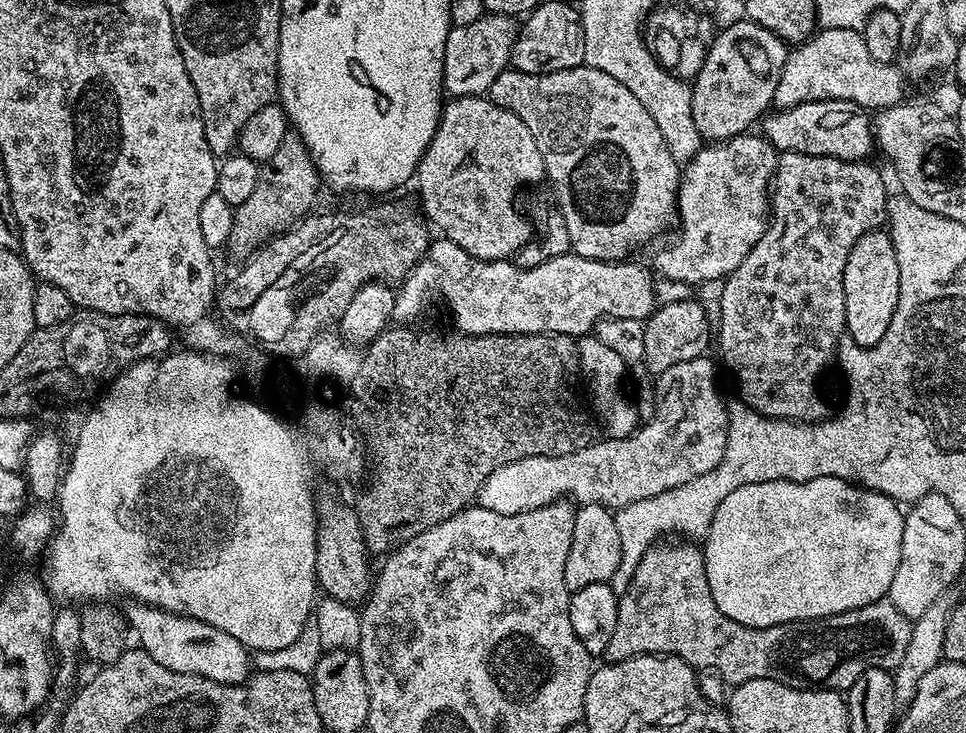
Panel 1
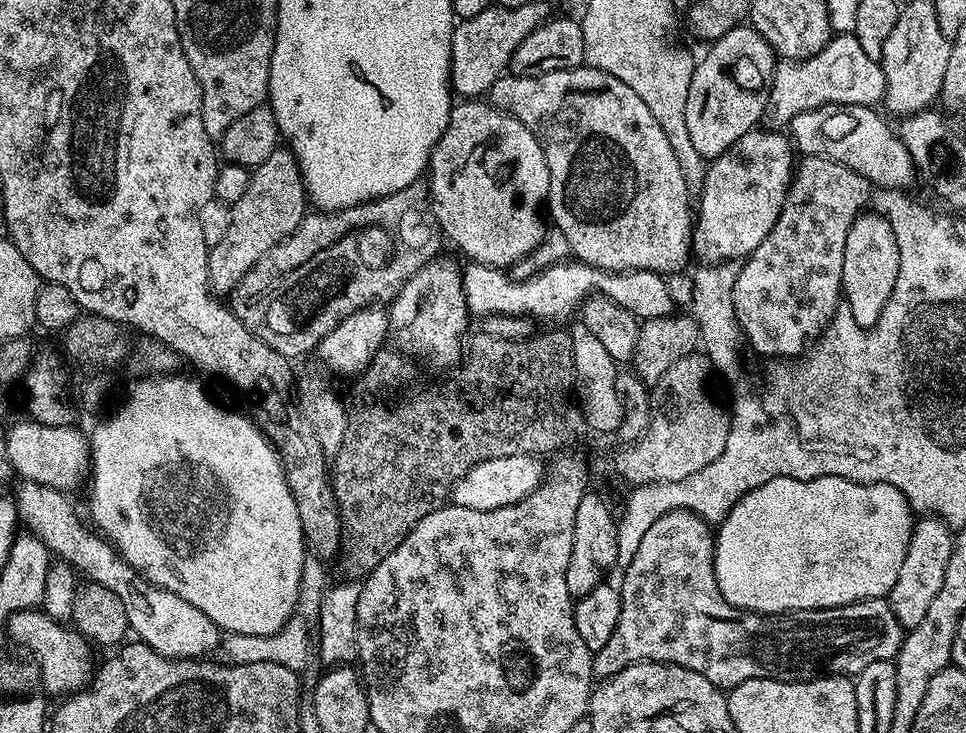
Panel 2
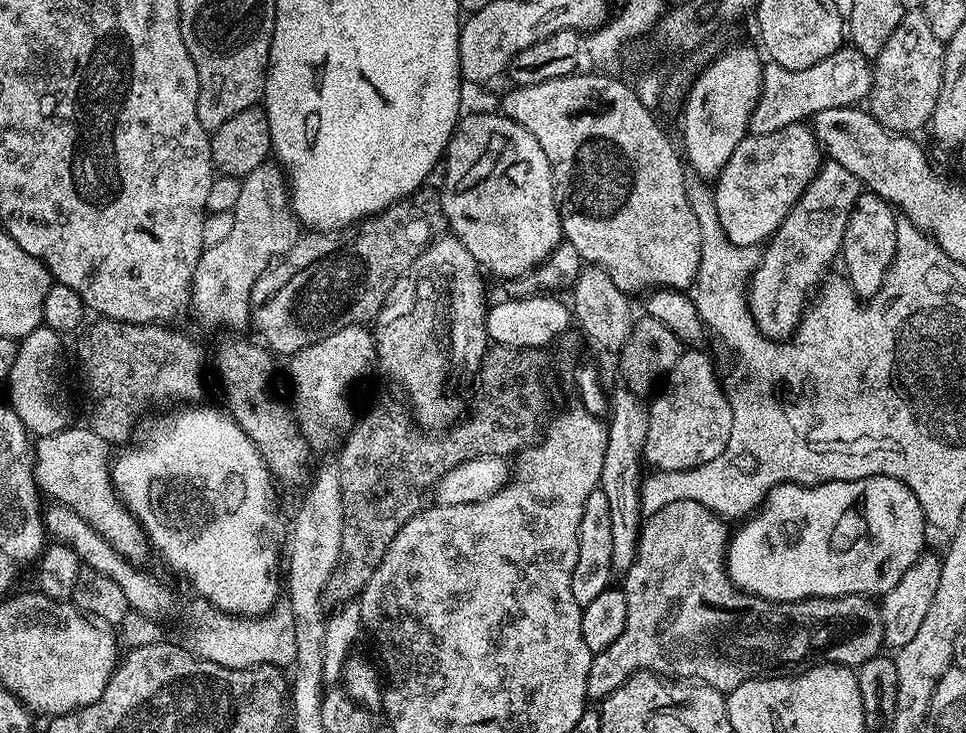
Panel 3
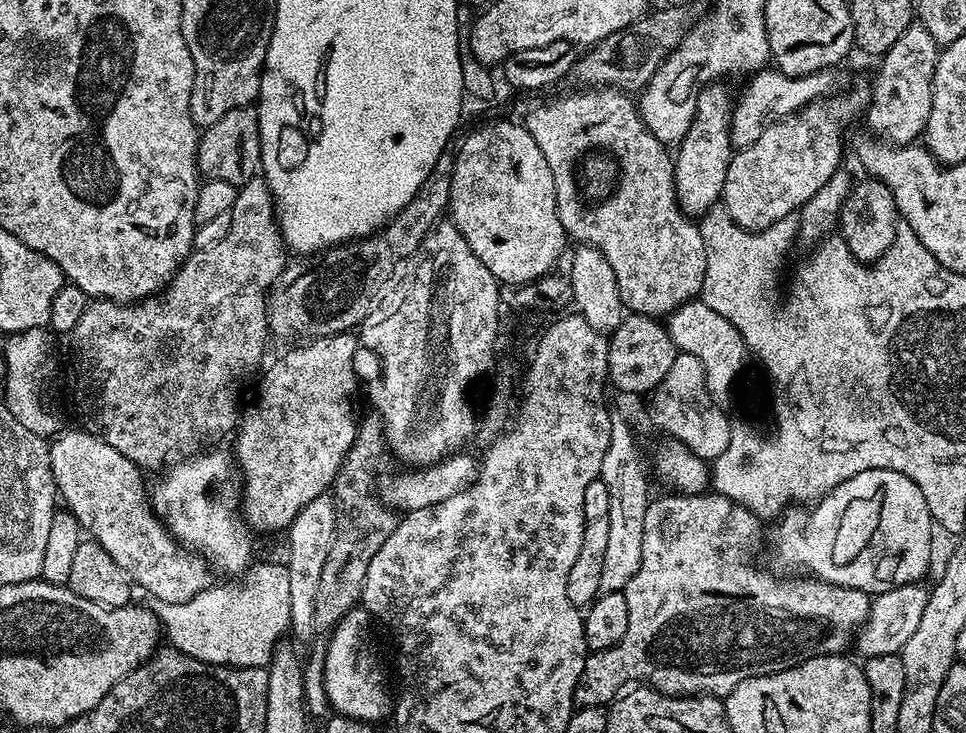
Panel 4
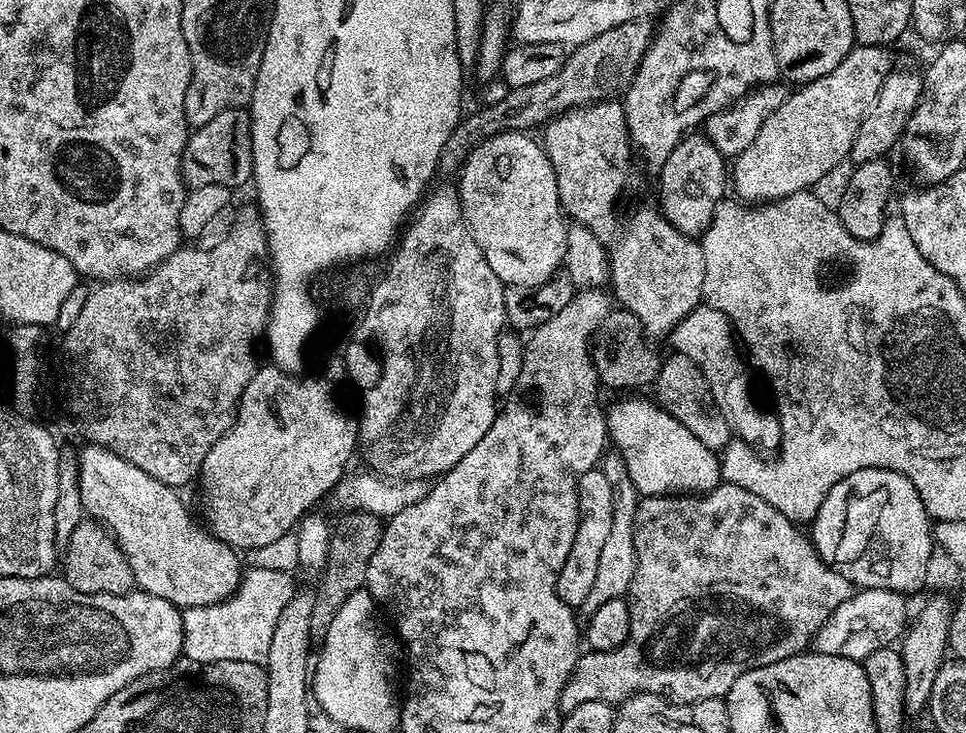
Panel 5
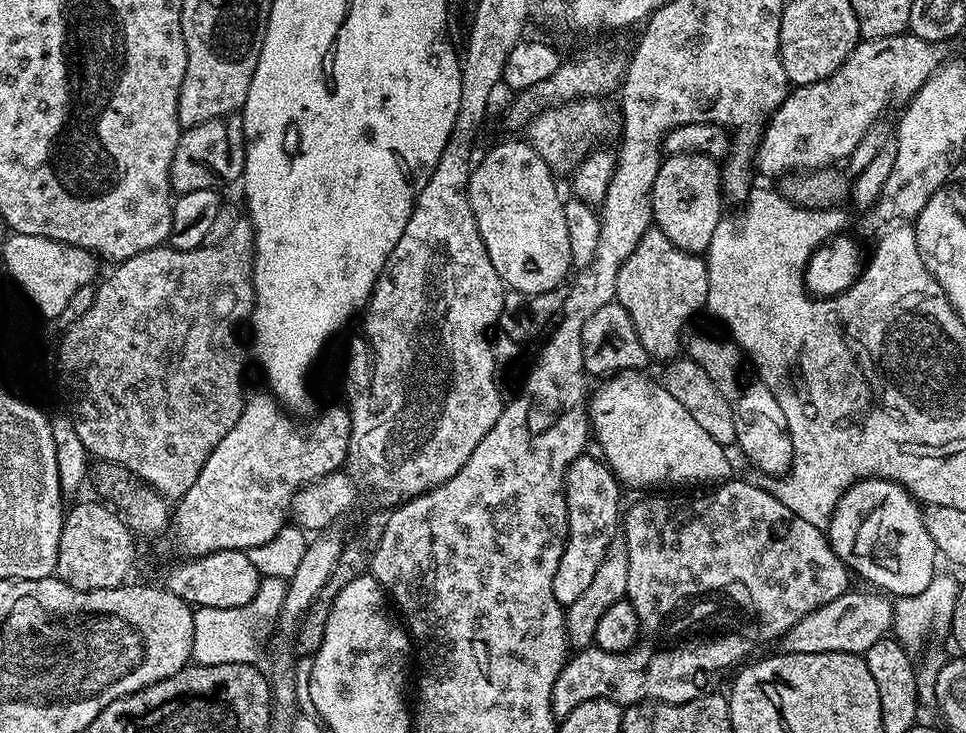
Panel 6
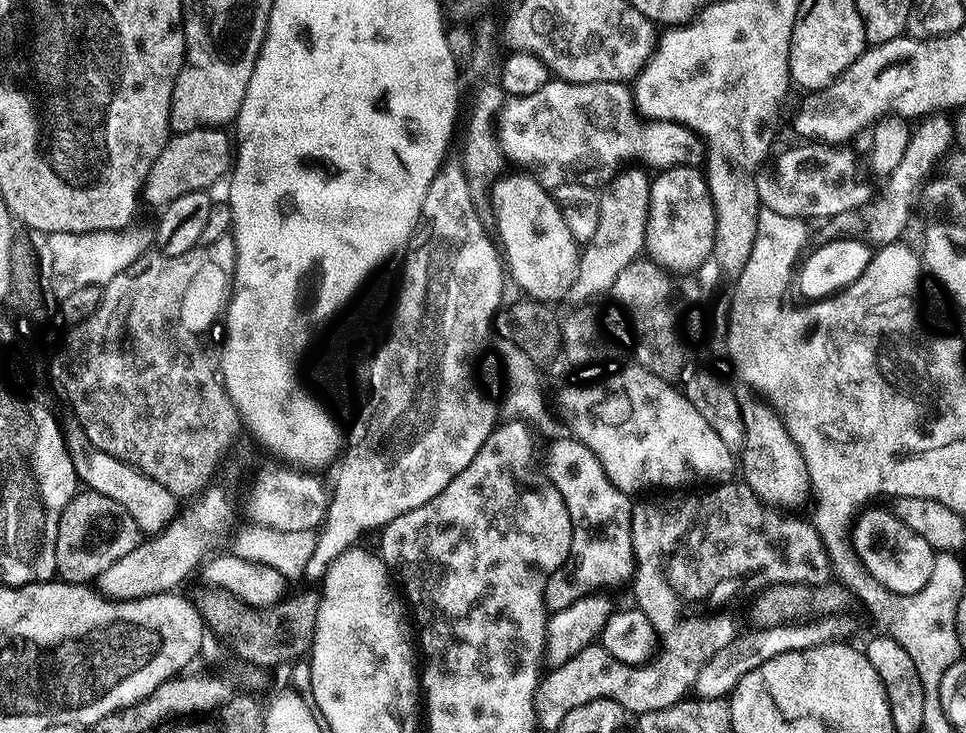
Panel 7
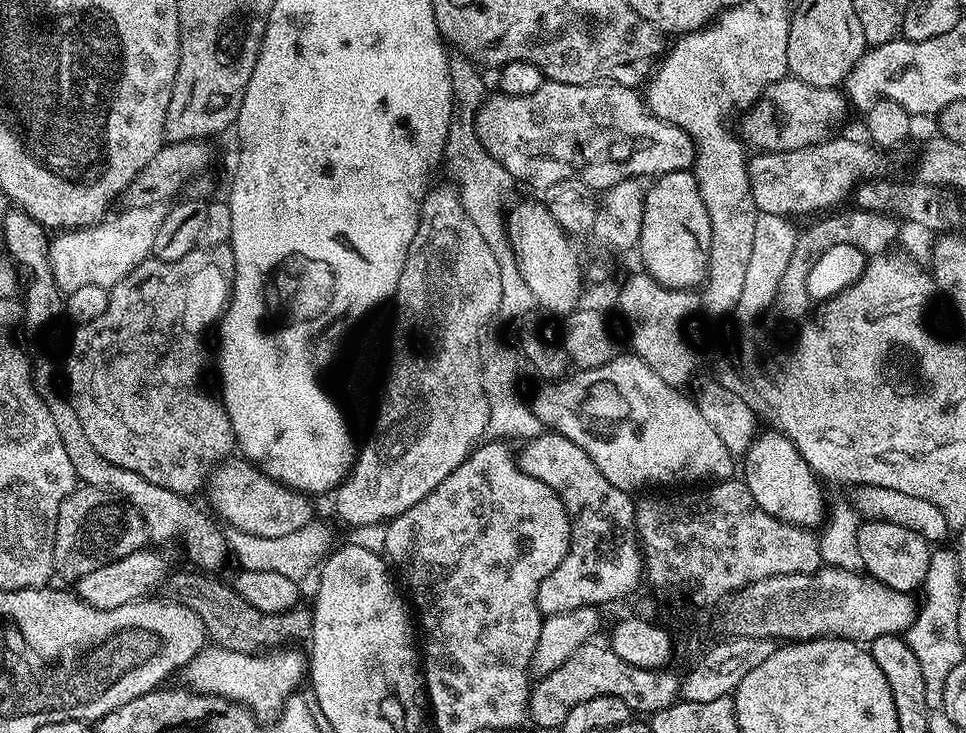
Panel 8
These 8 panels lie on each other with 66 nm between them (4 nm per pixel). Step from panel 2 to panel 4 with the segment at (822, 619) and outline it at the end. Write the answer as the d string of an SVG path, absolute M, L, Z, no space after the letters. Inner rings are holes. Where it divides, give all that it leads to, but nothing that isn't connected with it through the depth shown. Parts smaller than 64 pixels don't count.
M672 494L676 496L660 496L649 499L648 509L646 510L646 518L644 519L644 533L642 534L642 566L638 566L638 574L634 574L634 578L630 578L630 582L624 588L624 597L626 598L626 607L630 609L630 626L626 630L626 638L622 638L622 642L618 642L614 646L610 646L601 652L589 652L586 658L586 666L582 670L582 678L578 678L578 686L576 687L577 705L586 708L600 708L601 706L611 705L612 701L617 699L629 686L635 685L637 682L643 682L645 685L651 686L657 692L664 692L668 696L694 696L697 694L711 694L717 698L729 696L734 690L734 686L738 686L738 682L742 682L746 678L754 678L755 676L765 676L771 672L781 672L787 668L798 666L802 661L809 660L815 656L835 656L845 651L844 647L853 643L854 637L857 635L858 629L863 625L864 621L868 619L872 610L872 600L869 593L858 590L857 588L847 588L846 586L838 586L831 584L825 580L817 580L815 578L803 578L804 580L779 580L776 576L771 576L768 572L759 572L758 569L752 565L752 543L760 536L760 524L762 524L761 517L757 516L746 506L742 506L738 502L734 502L725 496L717 496L715 494L701 494L699 496L686 496L683 494ZM716 632L716 640L700 640L700 636L712 636Z

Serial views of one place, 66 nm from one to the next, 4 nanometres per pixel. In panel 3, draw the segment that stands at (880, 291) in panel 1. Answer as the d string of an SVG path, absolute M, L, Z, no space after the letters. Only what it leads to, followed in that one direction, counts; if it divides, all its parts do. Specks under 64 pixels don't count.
M867 190L861 191L860 197L856 199L850 210L850 218L846 222L844 241L840 250L846 279L861 298L870 298L878 294L878 290L884 285L884 279L896 253L897 219L898 212L893 205Z

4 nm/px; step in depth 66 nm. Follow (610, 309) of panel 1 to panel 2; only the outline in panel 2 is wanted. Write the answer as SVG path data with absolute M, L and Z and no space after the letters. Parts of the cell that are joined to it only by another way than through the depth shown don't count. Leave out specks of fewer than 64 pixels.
M475 262L469 263L463 269L464 278L464 297L468 303L469 313L473 317L476 316L533 316L536 320L549 320L549 325L560 326L563 320L568 320L571 316L575 317L580 309L584 307L585 300L589 296L605 296L614 302L618 302L618 306L622 306L622 310L630 310L630 314L634 314L637 320L643 322L650 318L658 318L659 316L673 315L672 308L672 292L668 289L668 284L663 275L659 272L651 272L650 270L634 270L633 272L604 272L601 268L595 268L589 264L581 264L579 262L561 262L550 266L546 270L542 270L537 276L532 276L528 280L511 280L507 271L499 268L487 268L484 264Z

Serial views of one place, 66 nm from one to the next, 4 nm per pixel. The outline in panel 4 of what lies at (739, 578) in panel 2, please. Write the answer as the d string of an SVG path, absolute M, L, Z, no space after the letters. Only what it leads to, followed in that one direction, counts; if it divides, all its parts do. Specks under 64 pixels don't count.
M885 468L862 470L862 474L854 474L854 478L846 478L846 482L834 486L834 490L830 490L821 500L817 500L811 505L810 511L812 513L804 520L805 509L800 506L792 506L775 521L775 524L777 524L776 529L772 532L772 548L776 551L778 563L789 564L792 568L805 568L808 571L805 573L809 577L825 580L838 586L857 588L869 594L894 590L898 586L915 584L925 579L923 576L927 574L928 563L932 560L932 528L934 529L934 521L930 510L926 506L926 498L922 498L922 490L918 490L918 486L914 486L914 482L910 482L910 478L906 478L906 474L898 474L898 470L886 470Z

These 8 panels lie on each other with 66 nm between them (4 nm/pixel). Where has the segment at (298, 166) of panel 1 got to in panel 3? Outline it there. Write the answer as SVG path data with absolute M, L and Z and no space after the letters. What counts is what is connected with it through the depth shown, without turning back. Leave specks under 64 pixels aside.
M269 158L262 162L262 166L257 166L255 170L250 170L250 174L246 174L240 180L240 193L238 194L238 202L232 208L231 212L234 214L234 227L223 242L217 242L215 246L205 248L204 253L201 254L198 260L198 266L194 270L194 278L192 279L192 302L190 305L191 311L197 312L202 319L208 324L221 324L224 328L248 328L252 318L252 291L254 290L254 282L258 282L258 278L271 268L281 256L291 250L296 241L300 239L302 235L302 225L299 220L296 219L296 212L292 208L292 197L290 195L289 185L286 183L286 177L284 175L284 169L280 167L279 163L275 159Z

